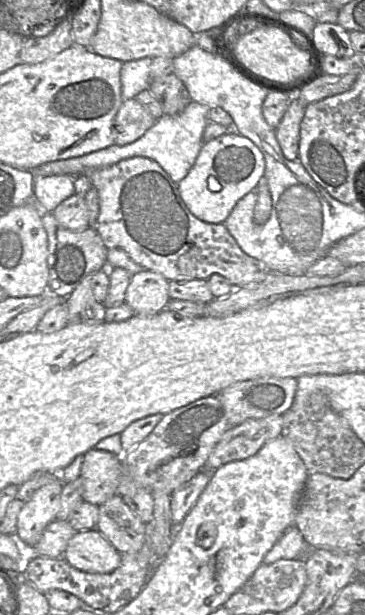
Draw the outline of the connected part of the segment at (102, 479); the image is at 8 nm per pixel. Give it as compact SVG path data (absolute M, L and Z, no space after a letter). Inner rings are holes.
M91 449L84 454L80 478L83 481L83 501L97 506L116 494L122 472L122 456Z

